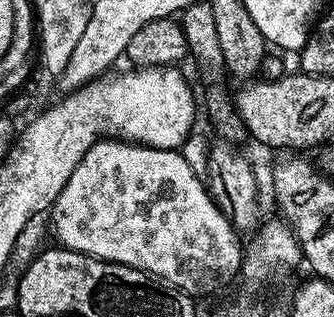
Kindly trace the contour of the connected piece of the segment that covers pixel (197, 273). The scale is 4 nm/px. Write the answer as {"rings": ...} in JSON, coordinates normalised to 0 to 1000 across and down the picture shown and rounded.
{"rings":[[[344,432],[299,435],[293,448],[263,470],[263,483],[251,483],[240,521],[228,521],[228,533],[216,533],[216,558],[204,558],[204,584],[192,584],[180,621],[168,621],[144,688],[162,700],[162,741],[174,751],[165,757],[195,779],[201,792],[237,792],[326,830],[356,830],[359,836],[383,836],[395,849],[419,849],[458,868],[464,883],[482,886],[488,896],[536,918],[551,918],[572,937],[629,931],[638,918],[653,918],[662,905],[683,902],[725,855],[731,767],[719,751],[716,732],[701,726],[701,713],[689,707],[689,688],[644,640],[608,555],[581,543],[575,521],[563,521],[563,508],[545,492],[542,473],[533,470],[506,476],[503,470],[437,464],[425,451],[389,451]]]}

